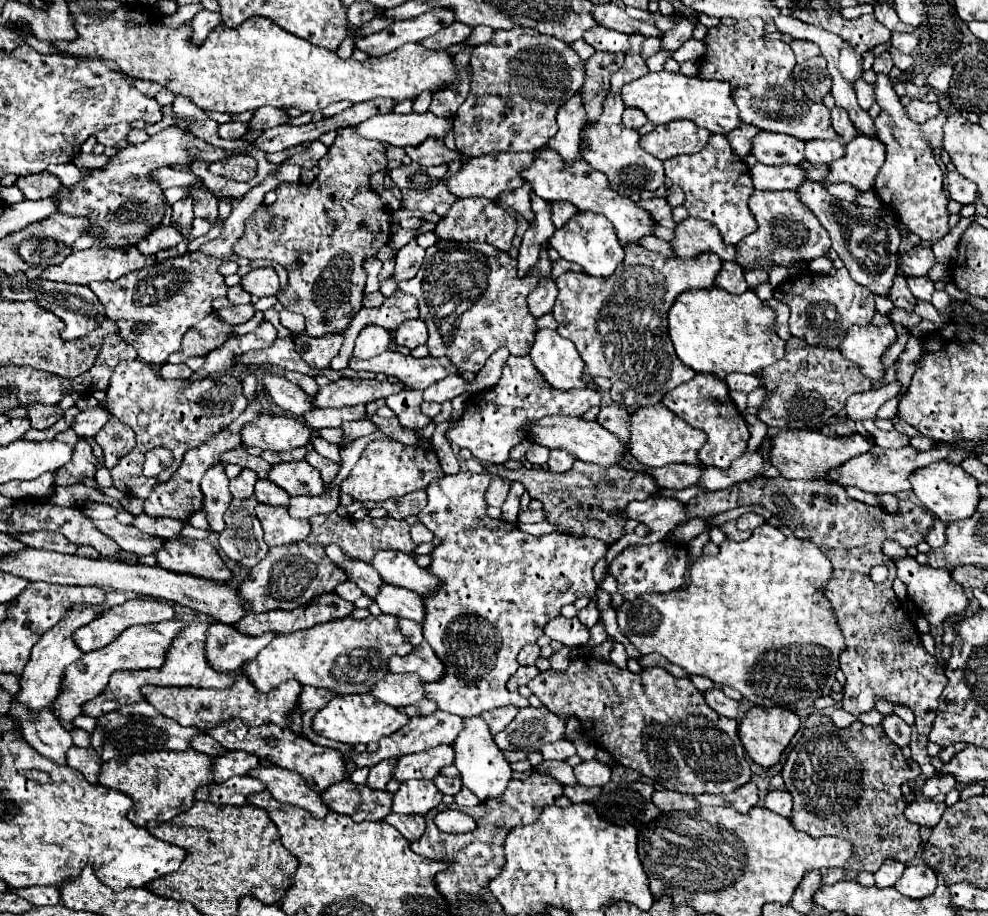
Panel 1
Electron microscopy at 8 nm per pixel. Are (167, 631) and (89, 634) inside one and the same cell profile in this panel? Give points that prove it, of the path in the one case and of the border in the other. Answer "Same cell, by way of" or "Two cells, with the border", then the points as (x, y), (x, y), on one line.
Two cells, with the border (84, 653), (105, 648), (105, 646), (114, 642), (127, 628), (136, 625), (164, 622), (172, 620), (174, 617)

